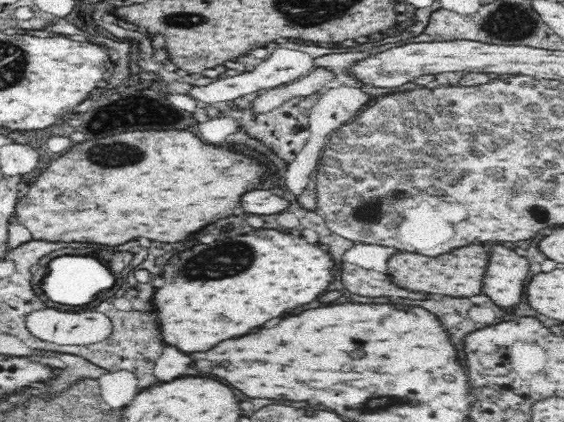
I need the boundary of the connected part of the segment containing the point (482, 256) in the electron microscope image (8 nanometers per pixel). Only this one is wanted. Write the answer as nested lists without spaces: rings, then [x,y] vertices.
[[[464,246],[450,254],[428,258],[420,254],[397,252],[388,258],[388,276],[390,282],[400,288],[414,290],[414,294],[439,294],[454,298],[469,298],[480,294],[483,278],[488,266],[488,250],[484,246]]]

